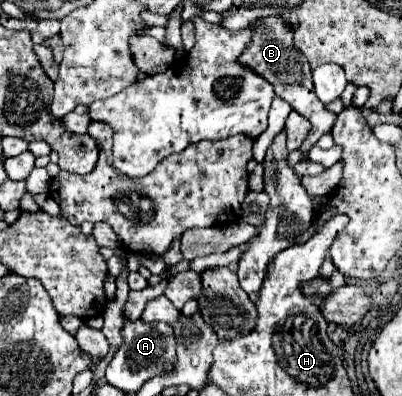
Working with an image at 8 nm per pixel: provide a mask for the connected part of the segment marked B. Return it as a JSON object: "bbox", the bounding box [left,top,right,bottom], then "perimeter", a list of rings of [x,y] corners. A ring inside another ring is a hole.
{"bbox":[237,16,337,160],"perimeter":[[[267,16],[267,18],[257,20],[251,28],[253,28],[253,38],[245,46],[245,50],[243,50],[243,54],[239,56],[237,62],[247,66],[247,68],[251,68],[259,76],[263,76],[269,84],[273,84],[275,94],[279,98],[283,98],[285,102],[289,102],[295,112],[299,112],[301,116],[305,116],[311,122],[311,130],[307,134],[307,142],[303,142],[301,148],[299,148],[303,152],[303,160],[307,160],[309,159],[309,150],[315,146],[315,140],[319,140],[323,134],[331,132],[333,118],[337,118],[337,114],[327,112],[325,106],[321,102],[317,102],[317,96],[313,94],[313,80],[311,80],[309,62],[295,48],[293,30],[289,28],[289,24],[283,22],[281,16]]]}

